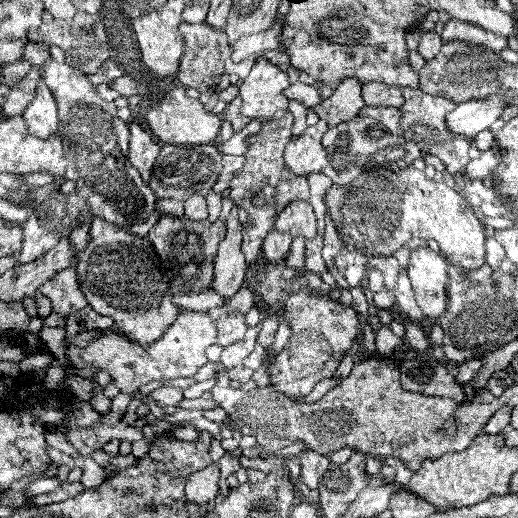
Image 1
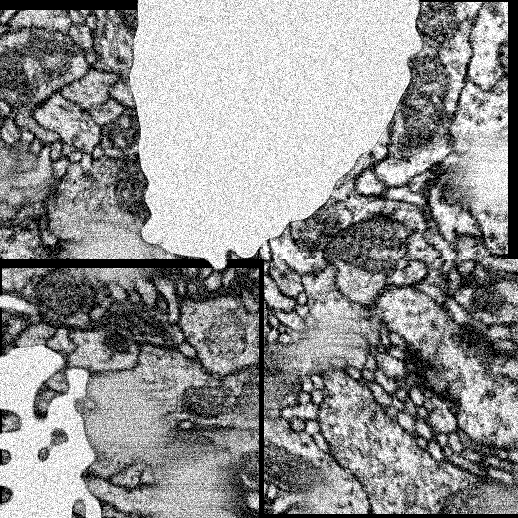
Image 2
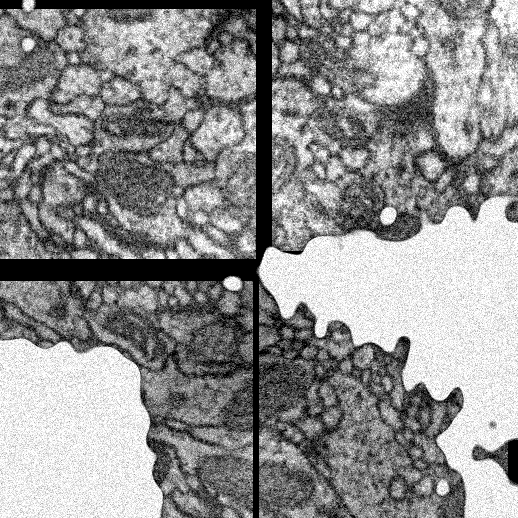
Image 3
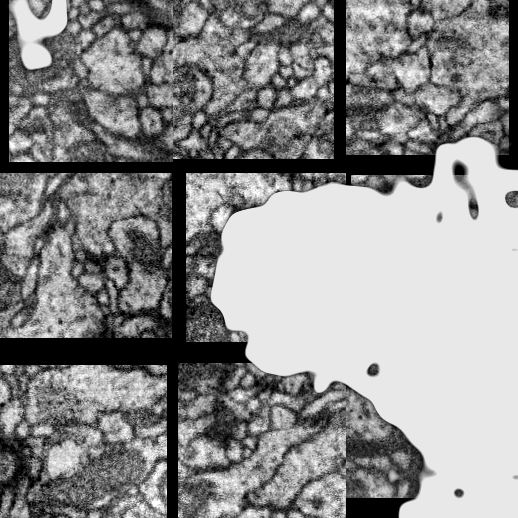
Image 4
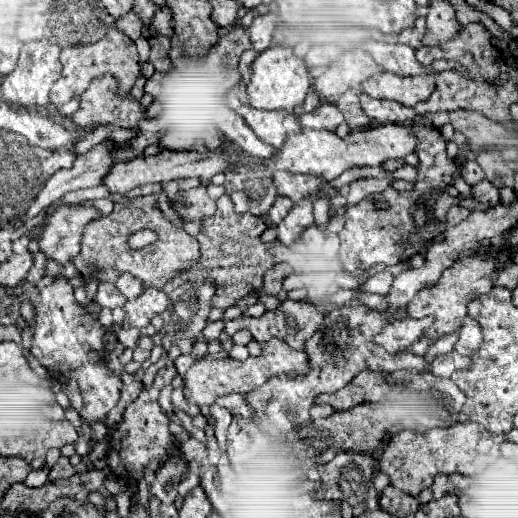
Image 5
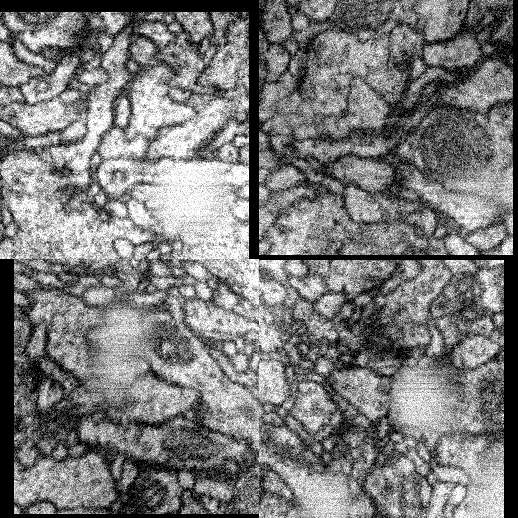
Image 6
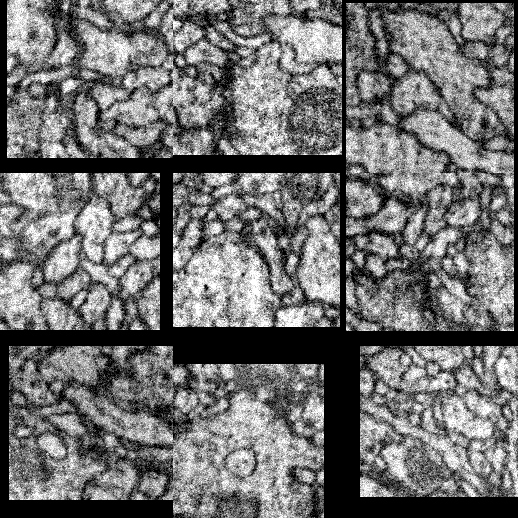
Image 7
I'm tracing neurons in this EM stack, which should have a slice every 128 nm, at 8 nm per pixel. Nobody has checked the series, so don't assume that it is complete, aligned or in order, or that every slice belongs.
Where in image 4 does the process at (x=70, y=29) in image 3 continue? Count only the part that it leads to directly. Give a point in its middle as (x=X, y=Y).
(x=419, y=23)

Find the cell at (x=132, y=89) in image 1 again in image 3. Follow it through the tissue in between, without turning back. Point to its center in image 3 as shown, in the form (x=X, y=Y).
(x=393, y=20)

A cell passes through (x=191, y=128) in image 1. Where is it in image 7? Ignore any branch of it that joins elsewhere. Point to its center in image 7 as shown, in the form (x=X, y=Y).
(x=80, y=362)

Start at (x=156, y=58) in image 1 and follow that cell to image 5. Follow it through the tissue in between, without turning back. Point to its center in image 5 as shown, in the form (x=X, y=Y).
(x=193, y=33)

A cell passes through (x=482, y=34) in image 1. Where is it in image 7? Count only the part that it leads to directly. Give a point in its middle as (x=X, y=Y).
(x=108, y=51)

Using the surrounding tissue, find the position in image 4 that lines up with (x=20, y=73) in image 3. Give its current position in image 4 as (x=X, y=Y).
(x=470, y=47)

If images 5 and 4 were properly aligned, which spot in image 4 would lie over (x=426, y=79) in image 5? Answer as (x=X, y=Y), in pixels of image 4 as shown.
(x=416, y=61)

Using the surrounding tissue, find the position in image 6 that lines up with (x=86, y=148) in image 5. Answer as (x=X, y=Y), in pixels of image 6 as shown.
(x=371, y=138)

